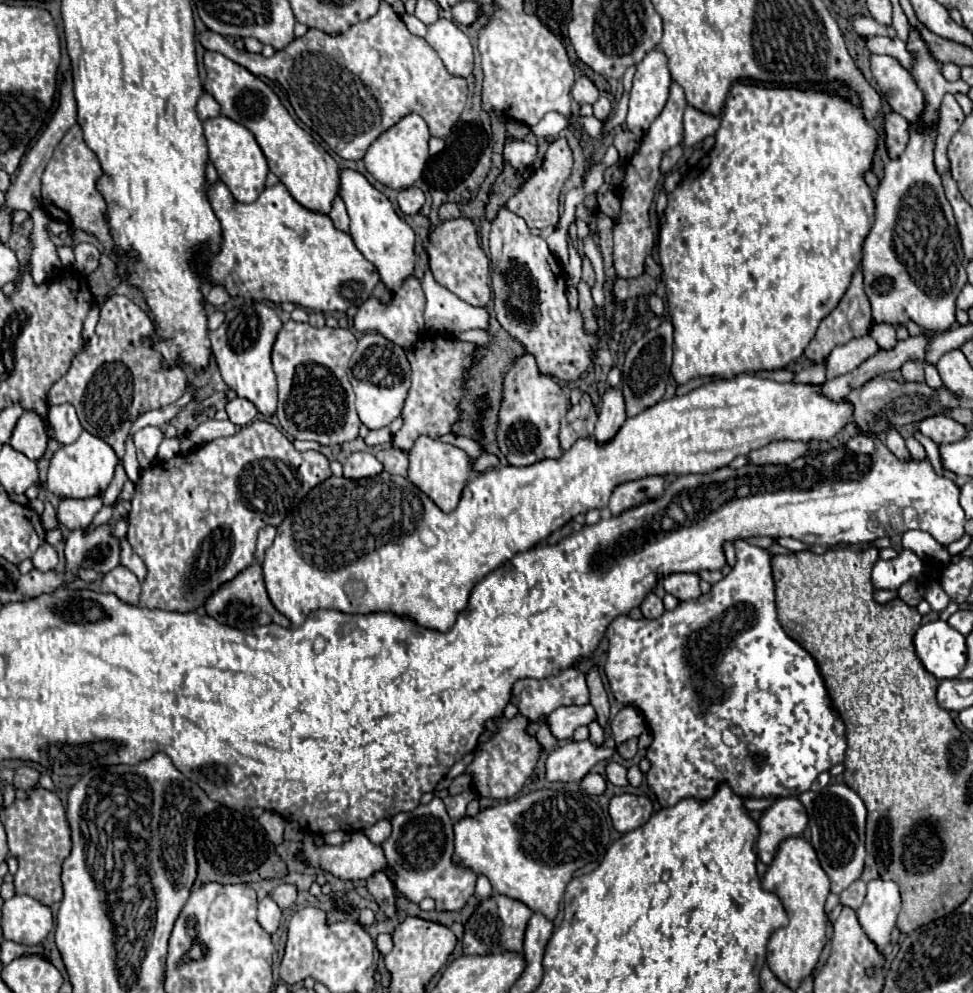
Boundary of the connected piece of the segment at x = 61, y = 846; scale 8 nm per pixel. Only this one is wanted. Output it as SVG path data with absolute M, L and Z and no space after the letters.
M35 787L27 799L17 799L11 807L1 811L1 823L7 833L11 855L19 861L15 873L15 891L29 895L43 905L53 905L63 899L61 889L61 863L71 851L71 831L65 819L65 807L61 799L47 789Z

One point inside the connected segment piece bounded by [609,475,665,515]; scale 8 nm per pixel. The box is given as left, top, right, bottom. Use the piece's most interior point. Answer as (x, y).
(627, 495)

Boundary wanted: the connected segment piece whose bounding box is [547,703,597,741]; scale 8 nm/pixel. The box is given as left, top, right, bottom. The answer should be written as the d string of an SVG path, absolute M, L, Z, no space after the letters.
M591 703L587 705L569 705L569 707L561 707L561 709L555 709L551 715L549 715L549 727L551 727L551 733L561 741L561 739L569 739L573 737L573 731L581 725L589 725L589 721L595 721L597 715L595 715L595 709Z

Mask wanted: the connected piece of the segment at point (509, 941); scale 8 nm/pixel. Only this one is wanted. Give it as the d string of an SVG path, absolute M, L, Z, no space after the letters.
M493 893L491 897L483 899L479 907L475 909L475 913L467 919L465 935L463 935L463 951L467 955L489 955L489 953L497 953L503 949L521 951L525 927L531 915L533 911L525 903L515 901L501 893Z

